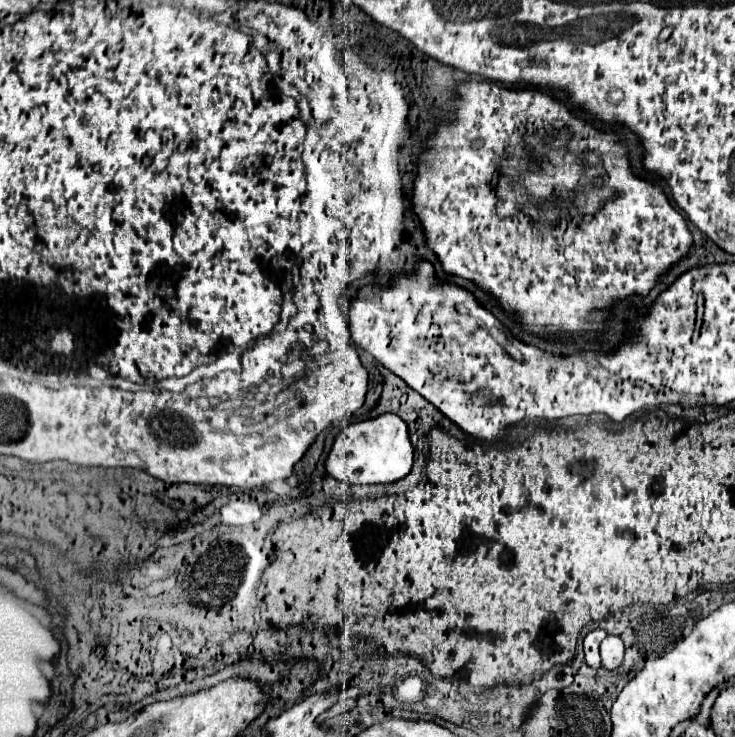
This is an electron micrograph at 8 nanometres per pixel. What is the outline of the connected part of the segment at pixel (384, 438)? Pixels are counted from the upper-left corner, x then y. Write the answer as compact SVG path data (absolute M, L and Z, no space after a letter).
M381 414L341 430L327 458L327 472L345 484L387 484L405 478L413 466L409 428L397 414Z

